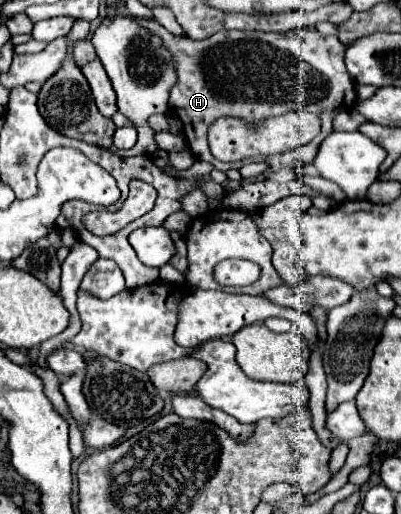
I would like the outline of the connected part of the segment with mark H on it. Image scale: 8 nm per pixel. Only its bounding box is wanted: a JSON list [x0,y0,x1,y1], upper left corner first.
[139,20,355,172]

